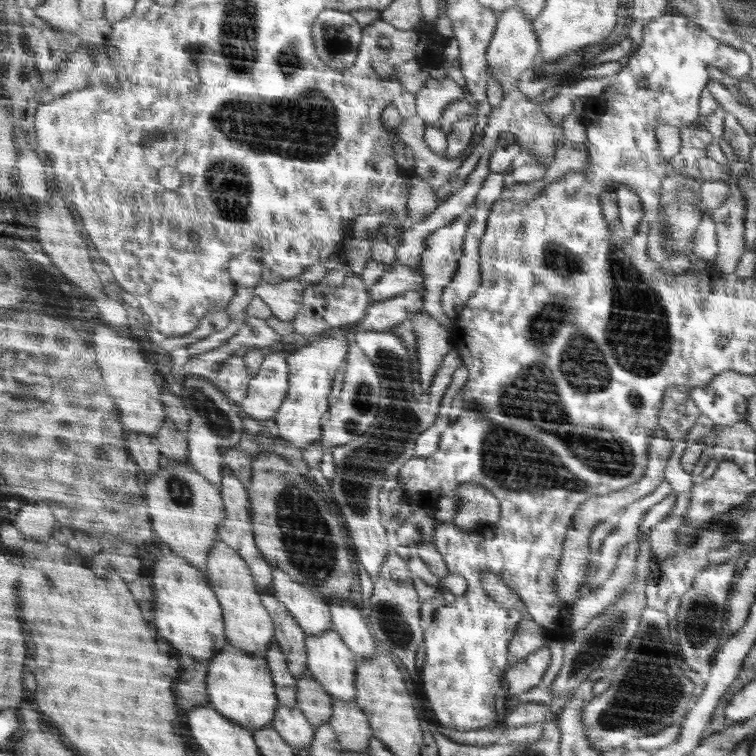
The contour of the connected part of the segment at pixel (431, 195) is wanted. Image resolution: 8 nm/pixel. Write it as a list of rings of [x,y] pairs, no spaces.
[[[412,176],[408,209],[409,215],[405,216],[404,228],[414,226],[426,218],[438,205],[437,190],[426,184],[421,178]]]

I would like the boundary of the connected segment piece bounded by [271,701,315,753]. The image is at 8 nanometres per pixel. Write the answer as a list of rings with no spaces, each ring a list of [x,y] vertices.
[[[278,701],[271,725],[294,752],[298,749],[309,752],[315,727],[307,721],[299,707],[286,707]]]

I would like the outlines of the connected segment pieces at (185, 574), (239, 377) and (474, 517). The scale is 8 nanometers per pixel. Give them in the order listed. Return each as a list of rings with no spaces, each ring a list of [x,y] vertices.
[[[173,553],[163,554],[153,566],[154,590],[156,590],[156,618],[160,634],[192,658],[208,666],[212,655],[228,644],[225,637],[225,620],[213,587],[206,583],[202,570],[191,565],[184,557]]]
[[[241,353],[234,354],[226,362],[224,368],[218,374],[218,388],[222,388],[222,392],[226,392],[226,396],[230,396],[230,400],[238,402],[244,398],[246,388],[248,388],[248,373],[245,362],[241,357]]]
[[[462,483],[456,490],[438,499],[433,511],[439,522],[453,522],[466,531],[480,523],[495,523],[500,516],[498,499],[478,484]]]

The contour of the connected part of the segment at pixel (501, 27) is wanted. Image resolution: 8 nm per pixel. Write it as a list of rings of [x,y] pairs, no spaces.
[[[515,5],[498,15],[497,28],[494,38],[486,51],[486,60],[490,69],[490,78],[495,78],[501,86],[504,84],[517,84],[519,79],[530,74],[533,62],[540,52],[540,40],[533,31],[530,20],[522,14],[519,6]]]

